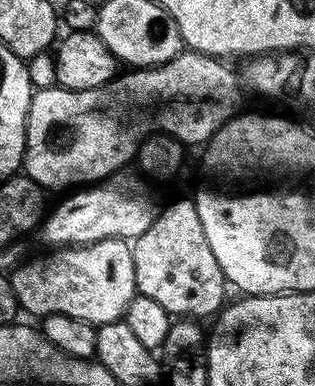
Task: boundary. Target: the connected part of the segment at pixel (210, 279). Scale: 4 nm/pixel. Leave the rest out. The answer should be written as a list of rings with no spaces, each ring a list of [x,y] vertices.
[[[195,200],[165,204],[154,223],[131,246],[139,296],[154,299],[176,319],[205,319],[219,314],[226,301],[224,272],[218,267],[218,259],[214,259],[214,251],[210,251],[210,243],[206,243],[206,231],[202,231]]]

